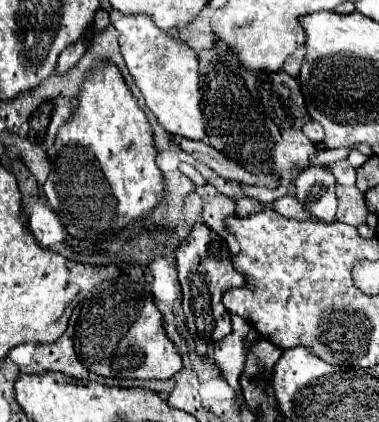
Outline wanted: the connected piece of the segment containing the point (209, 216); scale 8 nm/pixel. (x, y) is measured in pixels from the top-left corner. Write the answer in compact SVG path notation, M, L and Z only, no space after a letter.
M206 184L206 186L198 186L196 188L196 194L204 200L204 212L202 212L202 218L204 222L216 232L220 234L226 242L228 242L228 248L232 252L238 252L238 244L234 240L234 236L228 236L224 232L226 228L226 216L230 216L234 212L234 200L224 196L222 192L218 192L214 186Z

